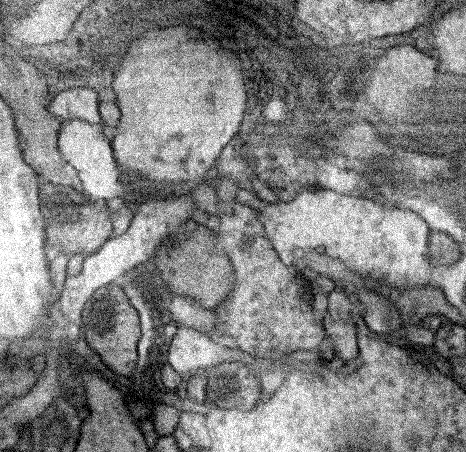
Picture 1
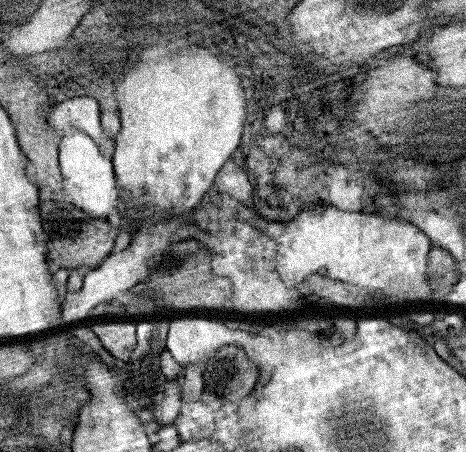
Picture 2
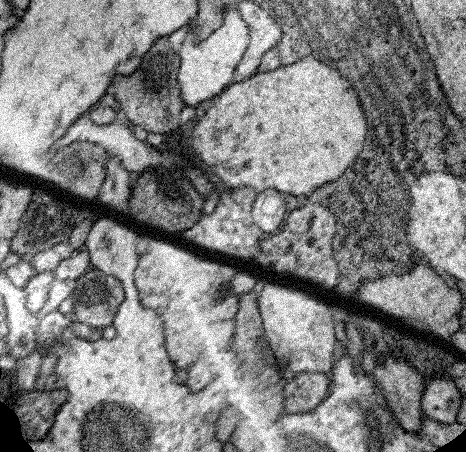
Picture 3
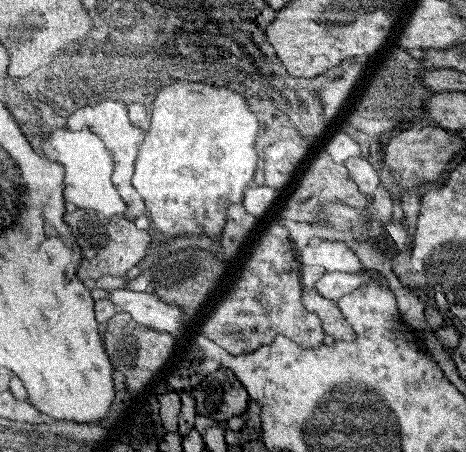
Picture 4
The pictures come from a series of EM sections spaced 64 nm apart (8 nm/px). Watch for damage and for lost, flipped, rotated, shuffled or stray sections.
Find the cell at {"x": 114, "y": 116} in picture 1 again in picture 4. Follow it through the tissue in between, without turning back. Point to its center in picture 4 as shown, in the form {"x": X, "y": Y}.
{"x": 138, "y": 117}

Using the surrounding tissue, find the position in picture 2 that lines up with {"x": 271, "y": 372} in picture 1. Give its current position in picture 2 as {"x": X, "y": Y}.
{"x": 270, "y": 351}

